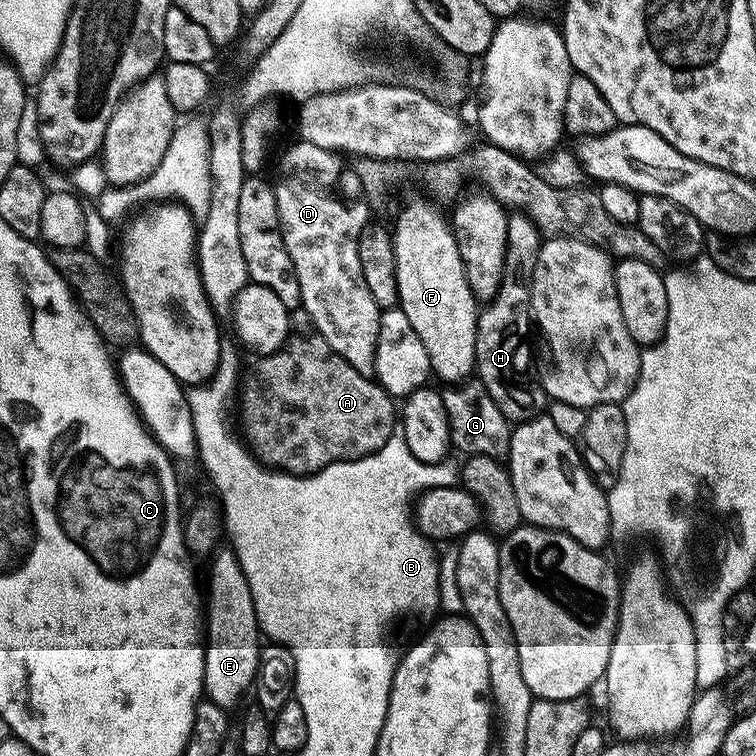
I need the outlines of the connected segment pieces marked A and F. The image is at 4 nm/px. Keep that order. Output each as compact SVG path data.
M311 334L312 336L296 336L293 335L287 339L276 352L268 355L261 355L253 366L252 373L248 377L243 377L242 383L238 388L238 397L240 396L240 432L243 443L249 452L260 461L261 464L272 470L279 470L294 476L311 476L313 472L319 472L321 468L337 464L340 460L357 460L363 456L376 452L386 442L386 438L390 438L390 434L398 426L398 408L393 397L379 382L372 376L363 376L358 370L354 370L354 366L350 366L350 362L346 362L346 358L342 358L342 354L338 354L330 345L328 345L323 336L319 334Z
M408 204L392 232L398 278L398 307L410 318L414 334L422 338L435 379L455 386L471 377L476 366L476 318L478 301L466 282L466 270L458 254L449 221L428 204Z

